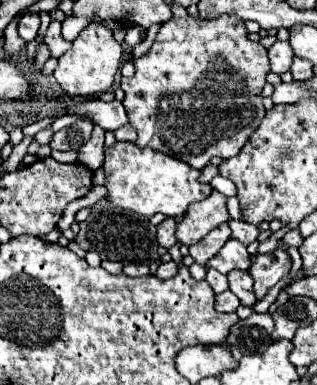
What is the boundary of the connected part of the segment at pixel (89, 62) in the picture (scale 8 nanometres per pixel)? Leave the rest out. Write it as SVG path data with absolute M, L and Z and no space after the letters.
M92 22L88 24L78 38L72 42L72 48L58 58L58 66L54 70L54 78L62 86L62 90L70 96L96 96L108 92L116 72L122 62L122 46L114 40L114 34L104 24Z

